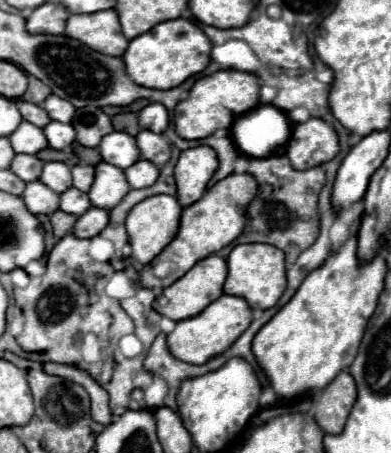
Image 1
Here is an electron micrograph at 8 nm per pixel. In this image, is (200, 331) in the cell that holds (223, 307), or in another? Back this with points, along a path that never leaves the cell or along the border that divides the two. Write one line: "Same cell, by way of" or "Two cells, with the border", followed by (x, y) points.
Same cell, by way of (212, 320)

